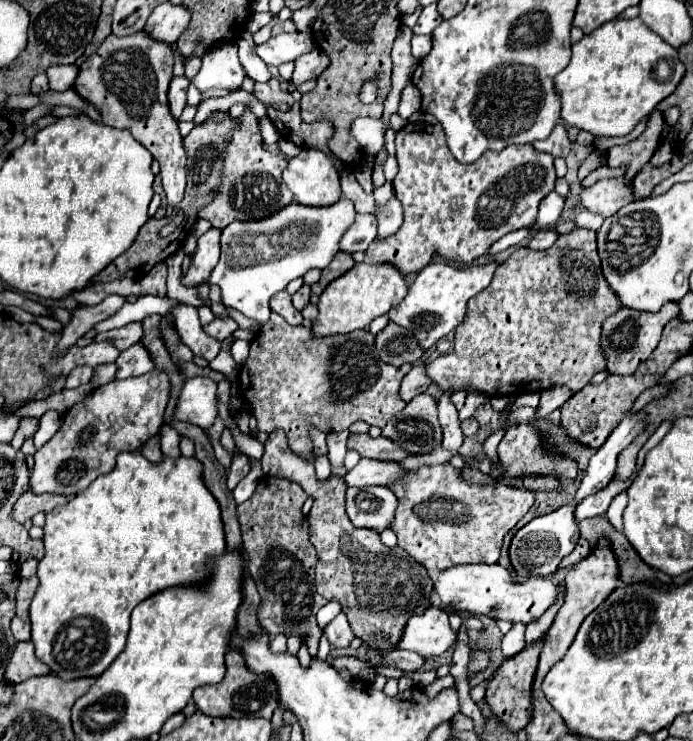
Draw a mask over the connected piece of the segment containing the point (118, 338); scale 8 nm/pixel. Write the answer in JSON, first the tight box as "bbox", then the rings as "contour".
{"bbox":[95,322,143,352],"contour":[[[135,322],[135,324],[127,324],[119,330],[109,330],[109,332],[99,332],[95,336],[95,342],[111,342],[115,348],[119,348],[121,352],[127,350],[129,346],[133,346],[135,342],[139,342],[143,338],[143,326],[141,322]]]}

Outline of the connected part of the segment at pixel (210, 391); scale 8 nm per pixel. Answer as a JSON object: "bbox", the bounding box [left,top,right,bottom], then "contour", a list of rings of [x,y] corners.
{"bbox":[173,378,217,428],"contour":[[[185,378],[173,420],[209,428],[217,418],[217,382],[211,378]]]}

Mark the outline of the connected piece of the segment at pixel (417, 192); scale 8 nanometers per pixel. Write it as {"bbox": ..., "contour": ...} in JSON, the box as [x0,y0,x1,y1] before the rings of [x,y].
{"bbox":[365,122,555,276],"contour":[[[407,122],[395,138],[397,144],[397,162],[399,172],[393,180],[395,196],[403,204],[405,222],[389,240],[375,240],[365,254],[367,264],[391,264],[399,270],[399,274],[409,276],[411,272],[419,272],[425,268],[435,254],[451,260],[471,264],[475,258],[483,256],[493,242],[501,236],[519,230],[533,228],[537,222],[539,202],[553,190],[555,184],[555,166],[553,156],[537,152],[531,144],[509,146],[501,152],[485,152],[479,160],[471,164],[463,164],[453,158],[447,148],[445,134],[441,124],[427,122]]]}

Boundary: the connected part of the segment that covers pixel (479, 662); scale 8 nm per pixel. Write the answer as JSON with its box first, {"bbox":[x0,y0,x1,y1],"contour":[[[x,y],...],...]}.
{"bbox":[467,650,491,676],"contour":[[[481,650],[481,652],[477,652],[477,656],[469,660],[469,668],[467,668],[467,670],[469,670],[469,676],[475,676],[475,674],[483,672],[483,670],[489,666],[489,662],[491,662],[491,658],[489,658],[489,650]]]}

